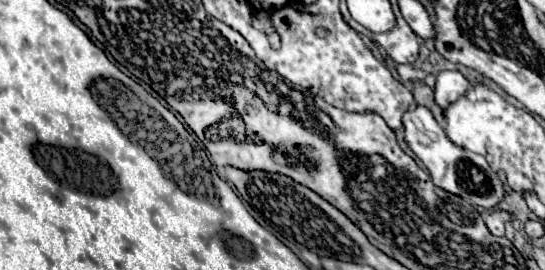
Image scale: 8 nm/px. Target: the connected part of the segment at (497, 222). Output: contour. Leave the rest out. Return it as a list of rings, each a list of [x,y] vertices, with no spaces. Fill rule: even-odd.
[[[499,208],[491,210],[485,218],[487,228],[495,236],[505,235],[505,222],[511,222],[511,212],[505,212]]]

